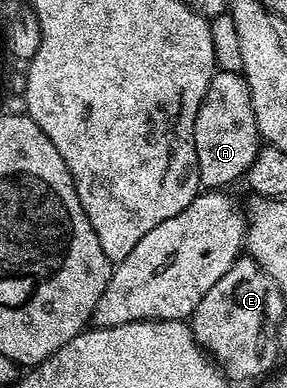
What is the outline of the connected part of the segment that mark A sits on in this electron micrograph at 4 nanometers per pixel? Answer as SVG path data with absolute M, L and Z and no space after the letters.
M215 71L212 82L200 102L194 127L194 145L198 163L198 182L206 190L226 190L245 177L248 166L256 158L260 137L256 114L252 110L252 94L241 72Z

